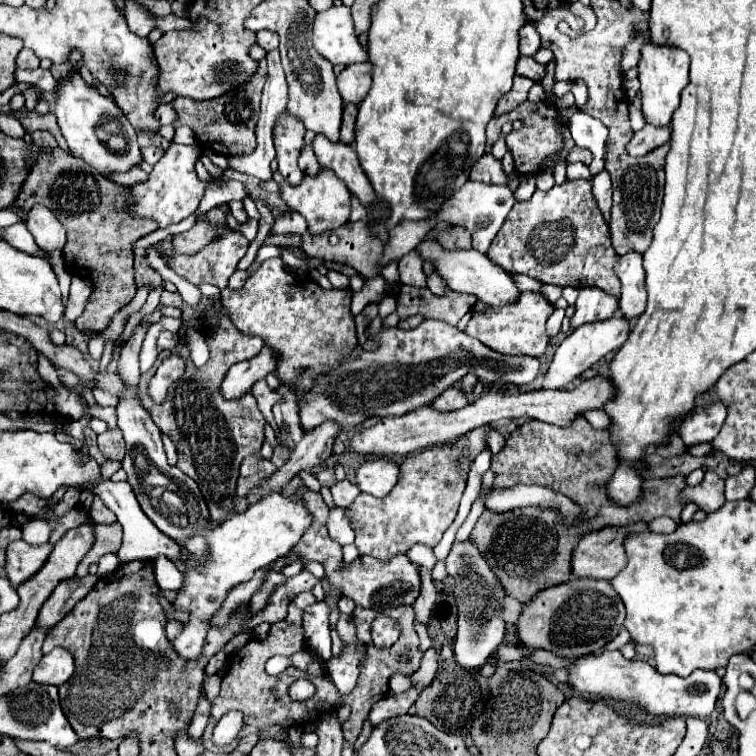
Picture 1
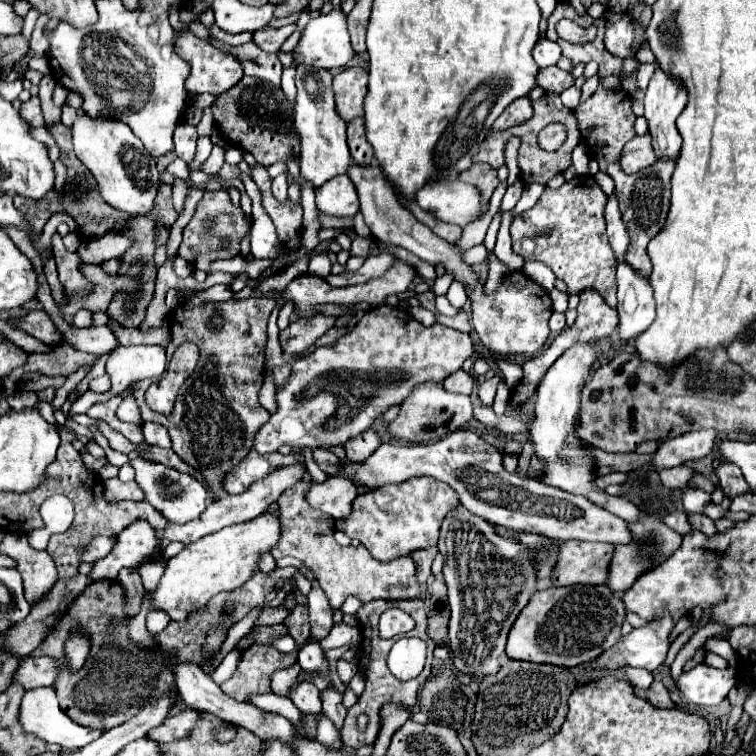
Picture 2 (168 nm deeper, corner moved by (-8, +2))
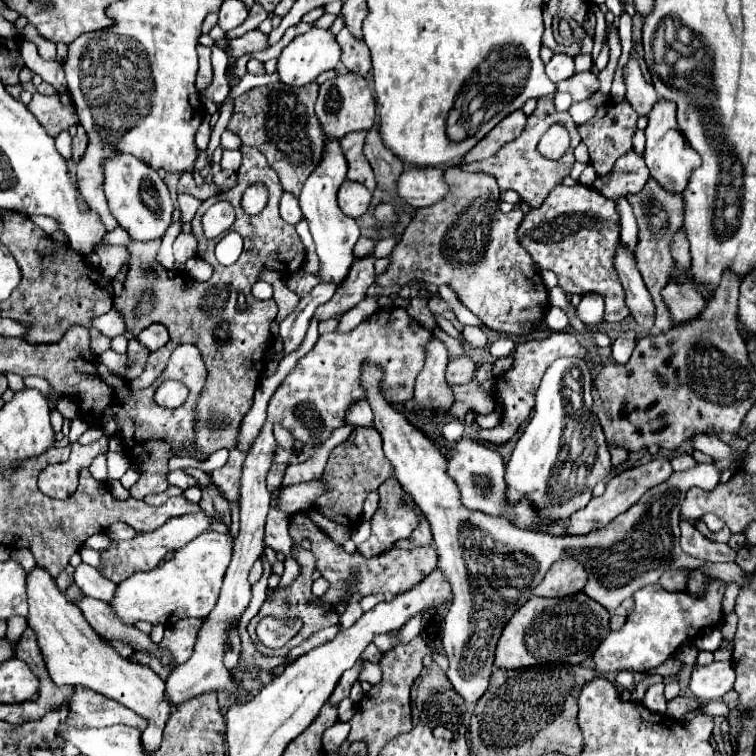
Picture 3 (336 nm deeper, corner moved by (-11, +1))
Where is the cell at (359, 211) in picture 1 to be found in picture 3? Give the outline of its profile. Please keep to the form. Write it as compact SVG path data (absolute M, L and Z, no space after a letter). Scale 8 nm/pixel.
M360 236L356 242L353 253L356 257L363 257L375 249L376 243L374 240Z

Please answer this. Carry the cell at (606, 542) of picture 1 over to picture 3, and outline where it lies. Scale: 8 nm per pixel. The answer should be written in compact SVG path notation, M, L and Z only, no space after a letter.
M572 557L560 559L550 567L550 571L542 579L542 583L536 589L532 589L532 595L536 595L536 597L574 595L584 589L586 579L588 579L588 575L584 573L584 567L576 559L572 559Z

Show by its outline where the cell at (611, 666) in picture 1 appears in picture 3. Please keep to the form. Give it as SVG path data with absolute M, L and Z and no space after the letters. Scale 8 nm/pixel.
M712 661L706 667L694 667L690 691L698 699L722 699L734 685L734 665L730 661Z

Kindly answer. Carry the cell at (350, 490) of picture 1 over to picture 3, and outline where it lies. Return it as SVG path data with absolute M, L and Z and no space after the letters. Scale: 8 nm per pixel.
M312 481L312 483L298 483L298 485L286 485L280 489L278 509L286 513L296 513L300 509L310 509L312 501L324 493L324 483Z

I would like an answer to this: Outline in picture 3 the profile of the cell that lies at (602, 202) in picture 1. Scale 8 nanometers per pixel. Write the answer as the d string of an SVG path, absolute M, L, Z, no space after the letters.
M618 247L618 253L616 253L616 271L618 271L618 277L622 281L622 287L626 291L626 305L630 309L630 315L632 319L644 329L652 329L654 327L654 317L656 317L656 311L654 311L654 303L652 303L652 297L642 281L642 275L640 271L636 269L636 261L630 253L624 253L624 249Z

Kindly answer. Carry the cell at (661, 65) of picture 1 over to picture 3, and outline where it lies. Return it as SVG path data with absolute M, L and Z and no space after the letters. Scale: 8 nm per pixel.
M660 101L652 113L648 113L648 127L646 127L646 151L644 151L644 161L650 169L650 177L668 193L682 195L692 171L700 167L700 155L686 143L684 135L678 129L676 123L676 105L668 101Z

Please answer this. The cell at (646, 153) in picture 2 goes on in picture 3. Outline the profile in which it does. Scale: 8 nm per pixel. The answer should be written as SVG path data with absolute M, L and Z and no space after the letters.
M628 151L624 157L616 161L614 169L608 175L596 177L592 187L606 199L614 201L620 197L640 193L646 181L648 181L648 167L644 165L642 155L636 155L636 151Z

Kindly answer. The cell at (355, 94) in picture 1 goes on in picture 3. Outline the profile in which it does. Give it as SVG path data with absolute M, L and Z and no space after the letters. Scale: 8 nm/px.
M346 73L320 85L316 99L316 117L328 139L342 139L344 135L354 131L368 131L374 125L374 115L376 115L376 101L364 77L356 73Z

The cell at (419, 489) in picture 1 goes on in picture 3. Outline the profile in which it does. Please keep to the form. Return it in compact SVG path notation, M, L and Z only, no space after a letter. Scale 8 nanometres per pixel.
M390 479L384 485L380 485L378 493L380 493L380 511L376 511L370 521L372 535L358 545L358 551L364 557L380 555L386 549L390 549L392 543L396 543L398 539L410 537L418 521L414 509L404 509L404 505L400 505L402 485L396 479Z

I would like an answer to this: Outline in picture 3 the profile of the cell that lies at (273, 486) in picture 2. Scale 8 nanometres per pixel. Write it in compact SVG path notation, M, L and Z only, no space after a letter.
M190 513L190 515L184 515L184 517L172 517L160 529L150 531L150 533L138 533L130 541L112 541L108 549L100 551L100 559L102 559L100 573L102 573L102 577L110 579L112 583L120 583L126 577L134 575L136 571L150 571L164 559L164 555L168 551L180 549L182 545L186 545L188 541L192 541L200 533L208 531L208 527L212 523L218 523L218 521L214 517L208 517L206 513Z

